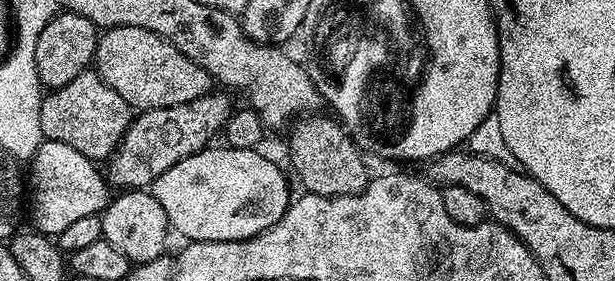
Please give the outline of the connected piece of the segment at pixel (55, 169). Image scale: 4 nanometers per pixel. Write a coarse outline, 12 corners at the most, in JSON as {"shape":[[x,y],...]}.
{"shape":[[45,139],[29,164],[33,227],[57,236],[112,198],[99,167]]}

